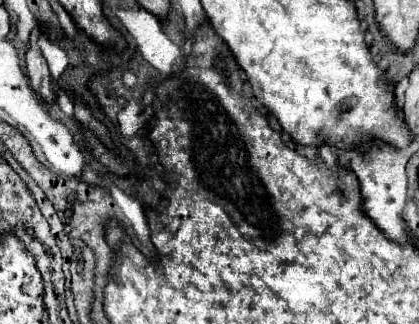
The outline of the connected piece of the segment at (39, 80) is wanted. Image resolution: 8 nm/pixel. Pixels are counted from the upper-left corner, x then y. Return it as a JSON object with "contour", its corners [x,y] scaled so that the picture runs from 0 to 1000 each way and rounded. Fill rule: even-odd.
{"contour":[[[86,68],[76,105],[72,105],[72,148],[62,160],[62,198],[67,198],[67,241],[72,241],[72,259],[76,272],[91,284],[95,302],[105,302],[110,315],[124,315],[129,309],[129,284],[119,272],[119,216],[115,216],[115,198],[95,160],[95,142],[91,142],[91,117],[100,105],[100,86],[95,74]]]}

